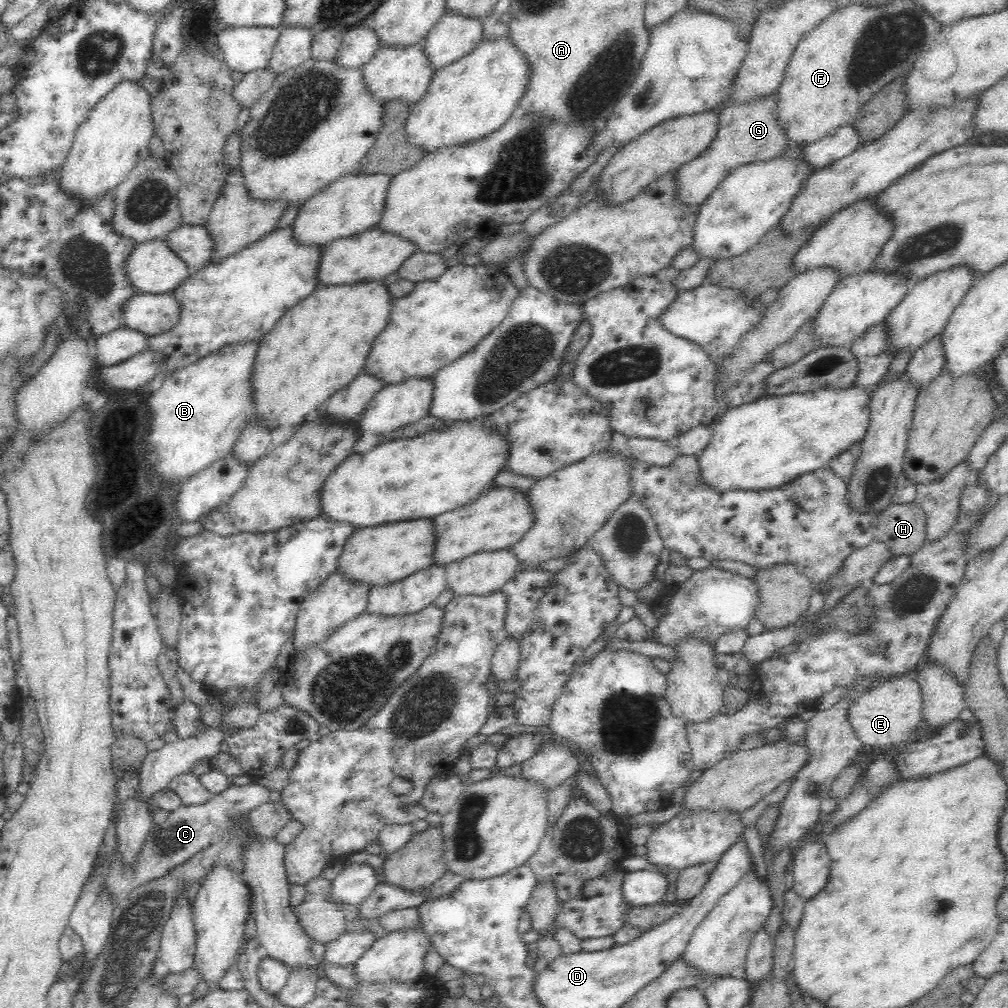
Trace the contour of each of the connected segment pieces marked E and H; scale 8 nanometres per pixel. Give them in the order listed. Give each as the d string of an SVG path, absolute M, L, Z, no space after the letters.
M903 675L892 676L862 692L853 702L849 711L849 719L862 744L886 747L908 740L923 720L923 694L916 678Z
M890 503L881 510L874 538L892 549L893 556L914 554L926 541L926 515L918 503Z

